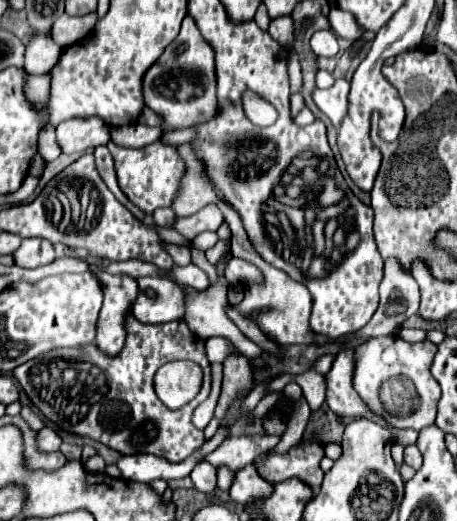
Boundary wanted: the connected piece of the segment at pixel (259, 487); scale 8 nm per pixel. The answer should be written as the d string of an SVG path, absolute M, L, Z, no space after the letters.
M250 462L248 466L240 468L234 472L234 480L232 480L232 486L230 486L230 498L234 502L240 502L240 504L248 504L252 502L254 498L260 498L260 496L268 496L272 492L272 486L266 484L254 462Z

